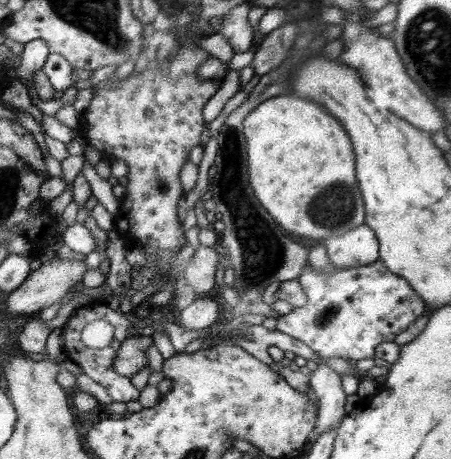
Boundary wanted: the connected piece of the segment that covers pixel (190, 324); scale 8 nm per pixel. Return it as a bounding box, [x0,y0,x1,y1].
[179,297,219,330]

